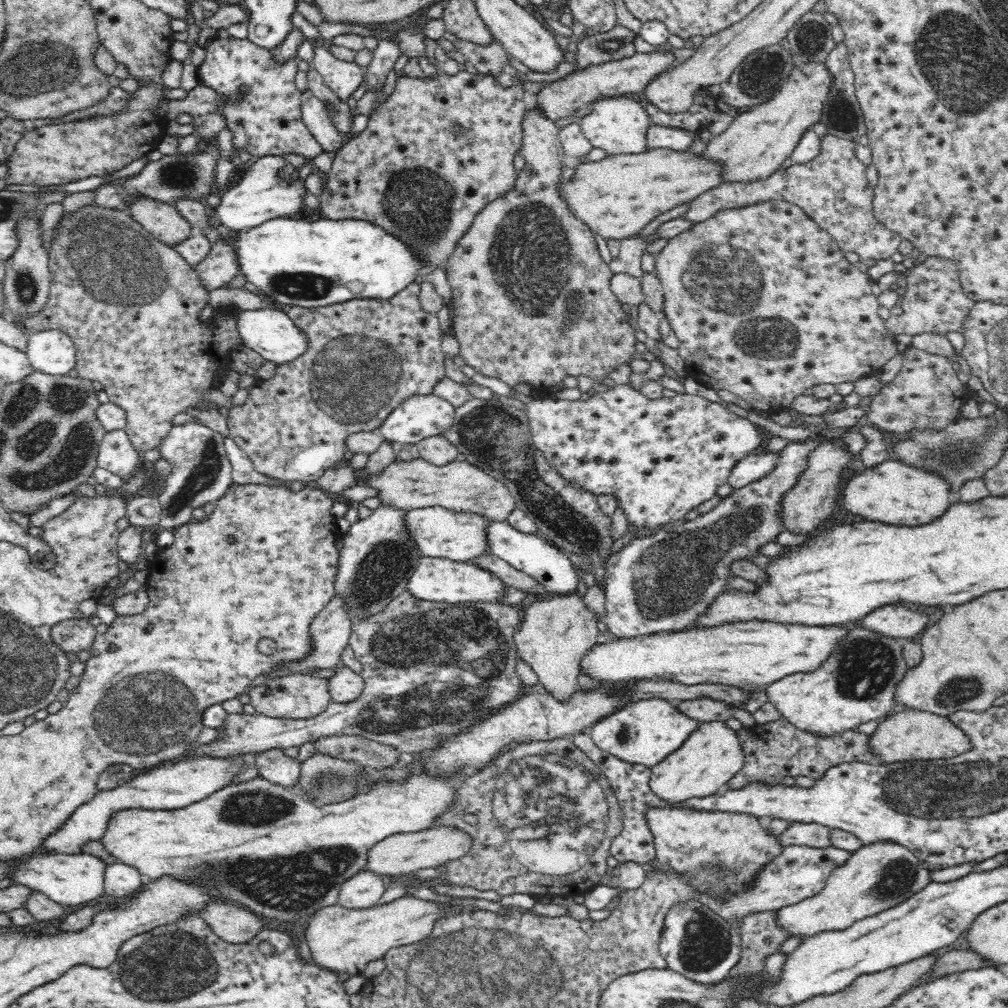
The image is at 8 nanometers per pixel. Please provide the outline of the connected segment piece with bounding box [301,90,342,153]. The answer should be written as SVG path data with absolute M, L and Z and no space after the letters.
M304 91L301 100L301 114L306 129L322 147L322 152L334 152L342 146L342 135L336 129L334 120L325 110L320 98Z

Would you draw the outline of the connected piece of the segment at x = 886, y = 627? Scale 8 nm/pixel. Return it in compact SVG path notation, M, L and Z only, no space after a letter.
M884 606L884 608L878 608L878 610L870 612L862 622L856 624L862 624L864 628L873 630L873 632L880 633L883 636L890 636L890 638L912 638L912 636L920 636L920 632L924 632L928 622L930 622L930 614L914 612L914 610L908 610L906 606Z

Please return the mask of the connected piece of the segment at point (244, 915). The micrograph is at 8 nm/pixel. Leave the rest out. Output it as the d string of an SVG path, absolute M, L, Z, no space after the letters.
M207 903L197 914L218 937L234 944L247 943L263 927L262 918L252 911L228 904Z

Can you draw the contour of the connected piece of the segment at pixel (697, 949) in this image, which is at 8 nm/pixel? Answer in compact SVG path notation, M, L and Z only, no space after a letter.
M695 898L668 911L659 944L666 968L694 982L713 984L730 976L740 960L741 950L741 931Z

